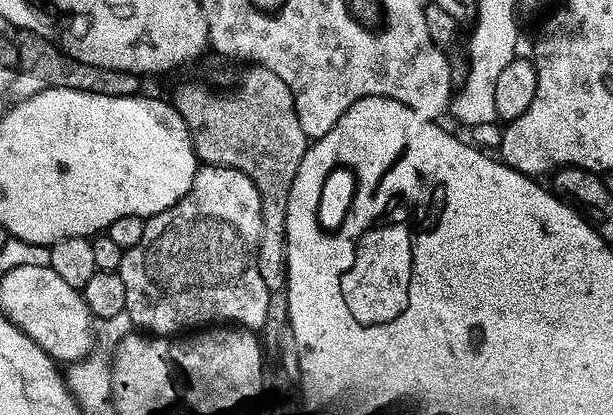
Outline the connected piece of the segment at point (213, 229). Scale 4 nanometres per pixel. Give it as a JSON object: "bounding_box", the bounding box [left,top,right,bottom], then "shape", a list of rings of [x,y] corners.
{"bounding_box":[119,165,271,338],"shape":[[[205,165],[204,167],[198,168],[189,193],[179,199],[170,209],[148,218],[145,222],[143,237],[139,239],[139,243],[135,248],[125,250],[119,272],[123,279],[123,288],[127,291],[125,313],[127,317],[130,317],[130,319],[137,324],[134,326],[146,334],[167,338],[184,334],[186,331],[201,331],[206,327],[216,326],[218,323],[234,323],[236,326],[244,327],[250,331],[264,330],[265,322],[271,318],[271,312],[269,312],[271,294],[267,283],[263,283],[263,275],[259,275],[257,259],[254,250],[251,248],[255,247],[258,242],[261,241],[264,228],[264,216],[265,212],[263,211],[261,196],[257,190],[257,184],[247,175],[243,175],[243,171],[235,171],[222,165]]]}

